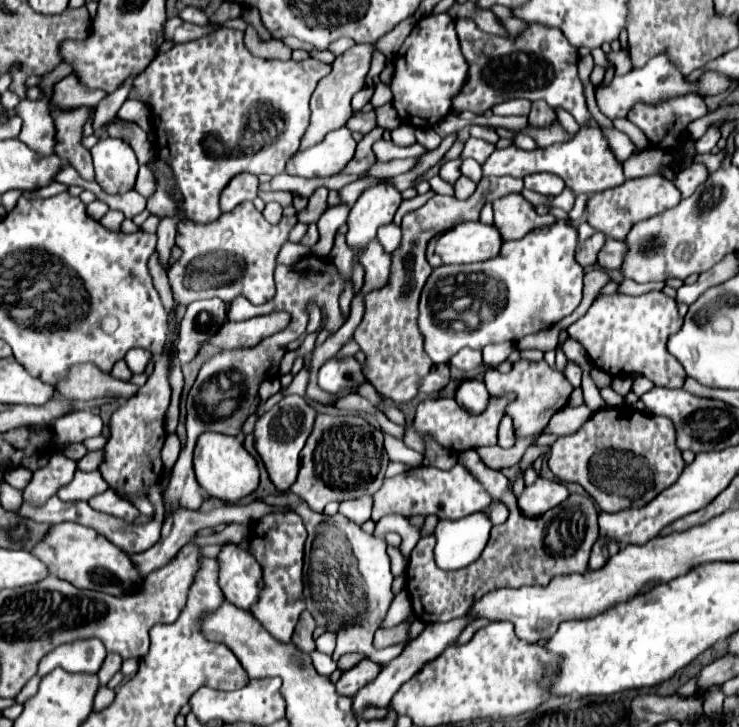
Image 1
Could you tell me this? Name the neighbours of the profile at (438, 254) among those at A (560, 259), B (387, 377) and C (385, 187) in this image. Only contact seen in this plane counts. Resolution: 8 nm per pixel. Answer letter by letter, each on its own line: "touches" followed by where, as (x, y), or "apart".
A: touches (471, 262)
B: touches (439, 234)
C: apart

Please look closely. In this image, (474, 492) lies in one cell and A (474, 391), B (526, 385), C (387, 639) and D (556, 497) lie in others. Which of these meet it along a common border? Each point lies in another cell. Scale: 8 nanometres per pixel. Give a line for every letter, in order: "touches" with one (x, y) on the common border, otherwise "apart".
A: apart
B: apart
C: apart
D: apart

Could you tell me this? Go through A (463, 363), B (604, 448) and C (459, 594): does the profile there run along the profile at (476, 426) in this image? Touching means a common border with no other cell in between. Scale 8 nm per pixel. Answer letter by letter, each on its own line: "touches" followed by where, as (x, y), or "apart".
A: apart
B: apart
C: touches (466, 449)

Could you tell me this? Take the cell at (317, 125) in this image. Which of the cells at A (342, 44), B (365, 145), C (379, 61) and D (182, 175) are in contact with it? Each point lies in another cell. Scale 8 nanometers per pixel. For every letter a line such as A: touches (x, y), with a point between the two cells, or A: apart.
A: touches (347, 50)
B: apart
C: touches (370, 62)
D: touches (309, 107)

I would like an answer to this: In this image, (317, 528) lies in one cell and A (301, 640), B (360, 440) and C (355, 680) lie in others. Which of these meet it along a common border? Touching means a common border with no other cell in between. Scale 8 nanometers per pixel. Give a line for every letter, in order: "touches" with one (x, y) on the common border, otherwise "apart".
A: touches (312, 615)
B: touches (304, 502)
C: touches (374, 661)

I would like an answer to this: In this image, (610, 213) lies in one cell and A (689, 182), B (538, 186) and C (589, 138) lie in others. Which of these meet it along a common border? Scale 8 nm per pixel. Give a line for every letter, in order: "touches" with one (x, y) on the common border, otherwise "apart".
A: touches (677, 189)
B: apart
C: touches (608, 188)

